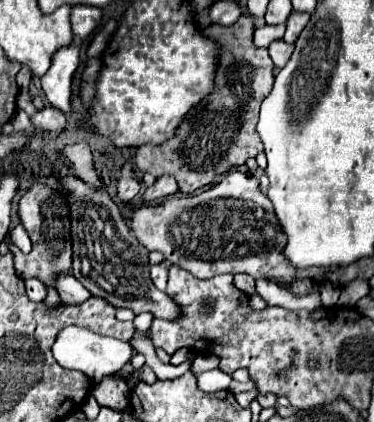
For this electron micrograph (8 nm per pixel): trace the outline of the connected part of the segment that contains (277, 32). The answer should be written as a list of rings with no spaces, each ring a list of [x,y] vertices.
[[[264,24],[264,26],[256,28],[256,32],[254,32],[254,44],[258,48],[268,48],[274,40],[282,40],[282,36],[284,36],[284,26],[282,24],[278,24],[278,26]]]

